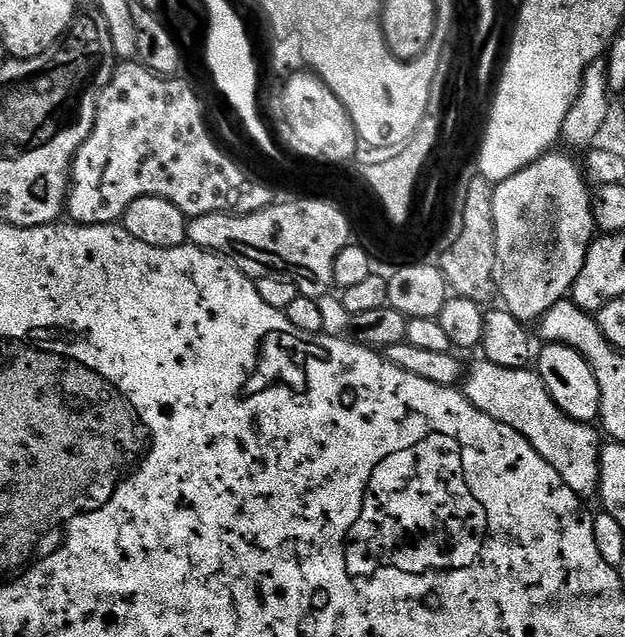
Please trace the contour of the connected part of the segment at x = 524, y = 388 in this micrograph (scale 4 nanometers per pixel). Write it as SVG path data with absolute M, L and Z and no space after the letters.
M478 361L470 371L468 368L464 376L463 394L469 398L471 405L475 405L475 409L515 429L515 433L519 433L537 450L539 457L543 457L543 461L547 461L547 465L551 465L551 469L555 469L555 473L563 477L565 484L581 500L589 501L589 498L597 495L602 436L596 426L573 420L561 411L549 396L548 389L536 370L512 371Z

